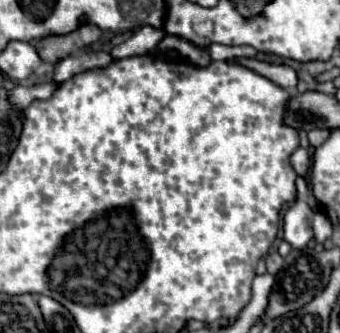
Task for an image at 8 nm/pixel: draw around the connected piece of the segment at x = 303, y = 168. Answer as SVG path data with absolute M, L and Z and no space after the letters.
M297 148L297 150L291 154L291 166L293 166L293 170L295 170L299 176L307 176L307 174L309 174L309 166L311 166L309 152L307 152L305 148Z

